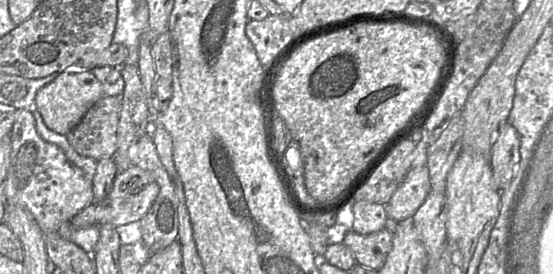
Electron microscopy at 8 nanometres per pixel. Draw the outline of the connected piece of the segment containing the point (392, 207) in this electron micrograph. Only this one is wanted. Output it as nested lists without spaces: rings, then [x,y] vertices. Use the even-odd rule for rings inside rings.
[[[426,165],[412,168],[385,204],[387,218],[400,222],[412,218],[430,192]]]

